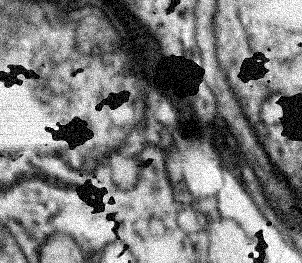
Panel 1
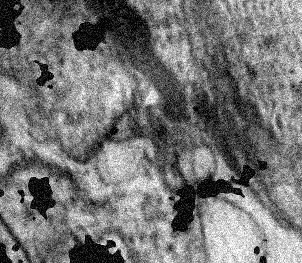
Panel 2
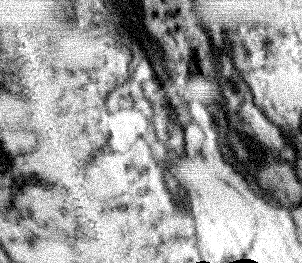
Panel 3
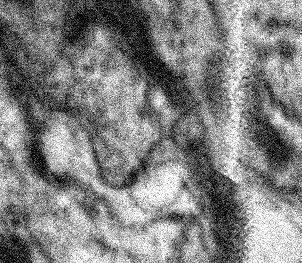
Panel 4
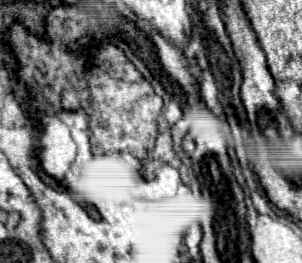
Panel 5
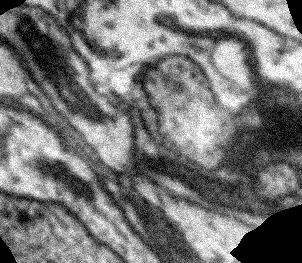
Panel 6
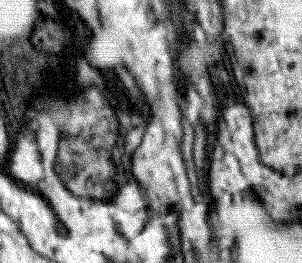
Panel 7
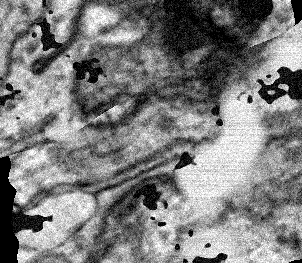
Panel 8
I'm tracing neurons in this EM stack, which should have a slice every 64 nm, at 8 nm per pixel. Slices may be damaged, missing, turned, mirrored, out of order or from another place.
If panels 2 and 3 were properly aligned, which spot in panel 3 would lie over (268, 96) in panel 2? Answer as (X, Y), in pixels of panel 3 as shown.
(262, 76)

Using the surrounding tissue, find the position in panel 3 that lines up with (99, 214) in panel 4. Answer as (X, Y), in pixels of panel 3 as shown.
(65, 213)

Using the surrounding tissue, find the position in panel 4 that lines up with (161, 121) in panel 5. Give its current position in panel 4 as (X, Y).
(144, 106)

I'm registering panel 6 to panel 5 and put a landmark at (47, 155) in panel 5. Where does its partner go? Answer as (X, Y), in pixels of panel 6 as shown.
(243, 52)

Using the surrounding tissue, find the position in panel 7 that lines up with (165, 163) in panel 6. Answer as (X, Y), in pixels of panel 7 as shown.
(132, 107)

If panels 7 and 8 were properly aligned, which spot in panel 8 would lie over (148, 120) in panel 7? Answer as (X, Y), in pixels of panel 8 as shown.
(199, 110)

